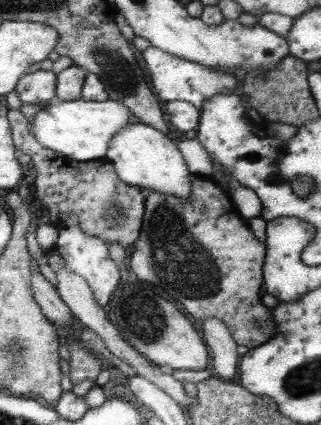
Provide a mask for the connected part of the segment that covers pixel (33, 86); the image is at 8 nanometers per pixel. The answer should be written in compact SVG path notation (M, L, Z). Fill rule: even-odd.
M38 70L26 74L18 84L18 96L22 104L52 104L58 96L58 74L50 70Z

